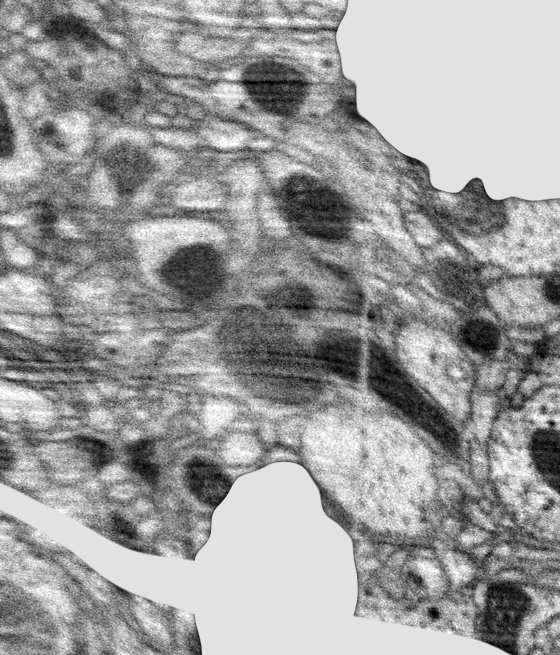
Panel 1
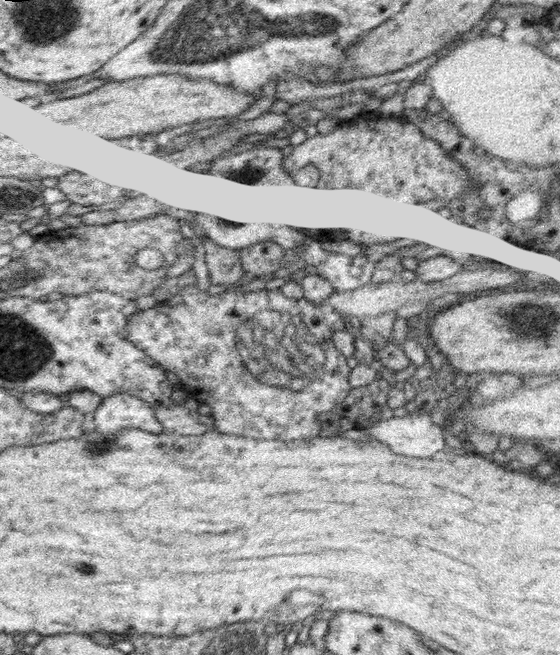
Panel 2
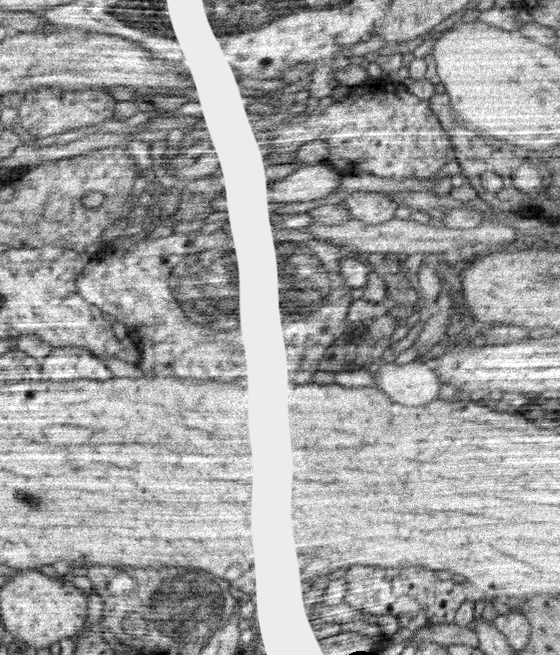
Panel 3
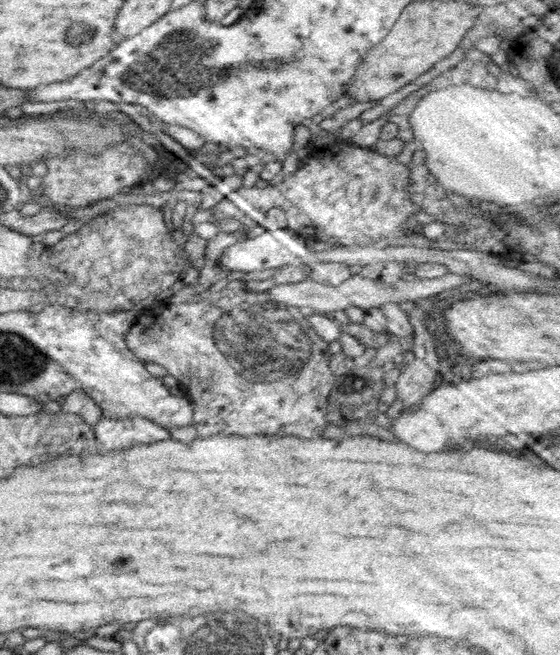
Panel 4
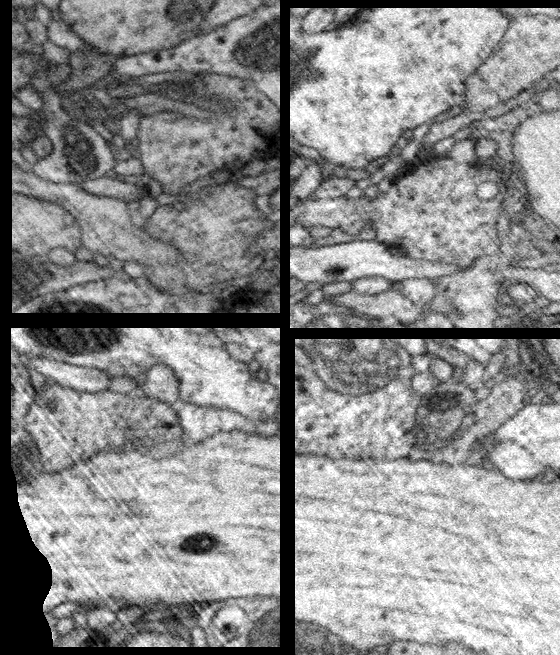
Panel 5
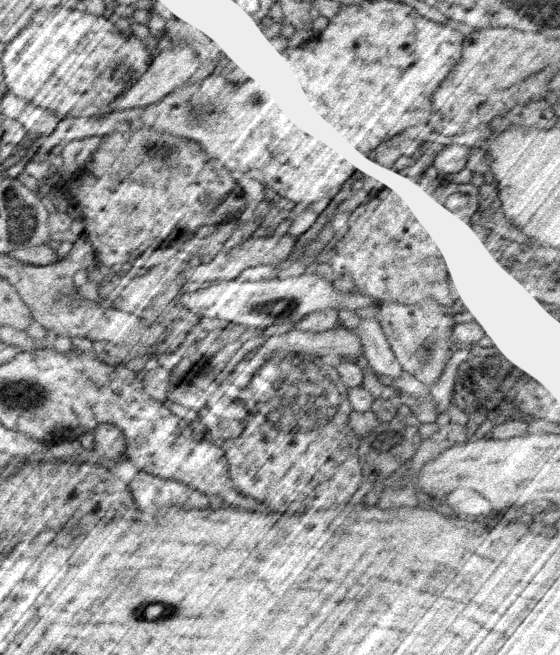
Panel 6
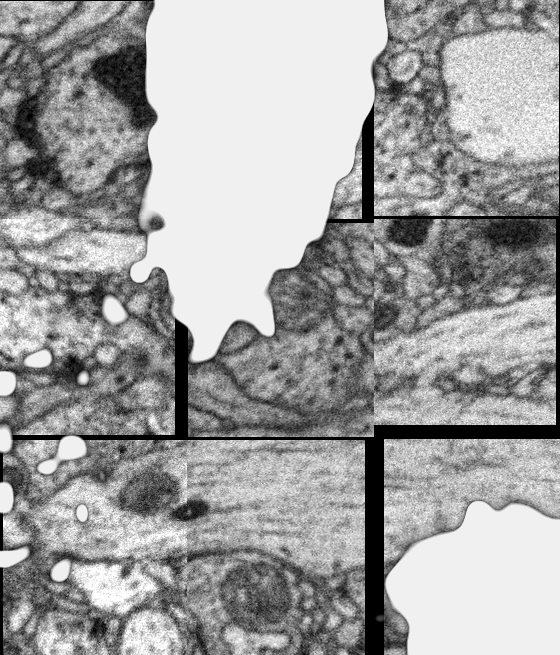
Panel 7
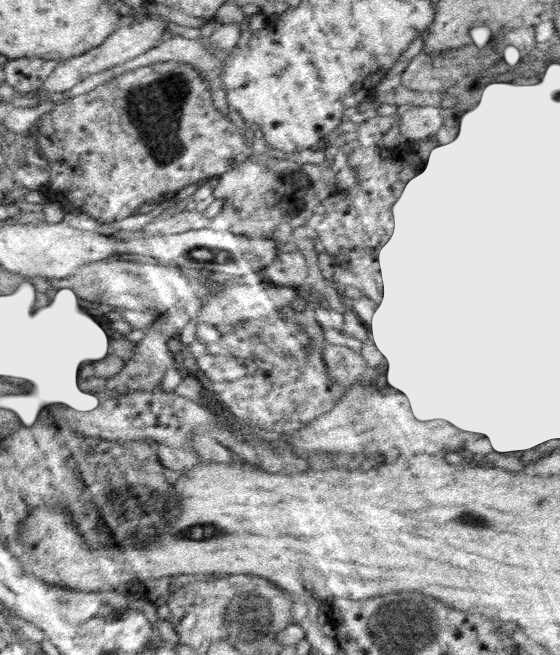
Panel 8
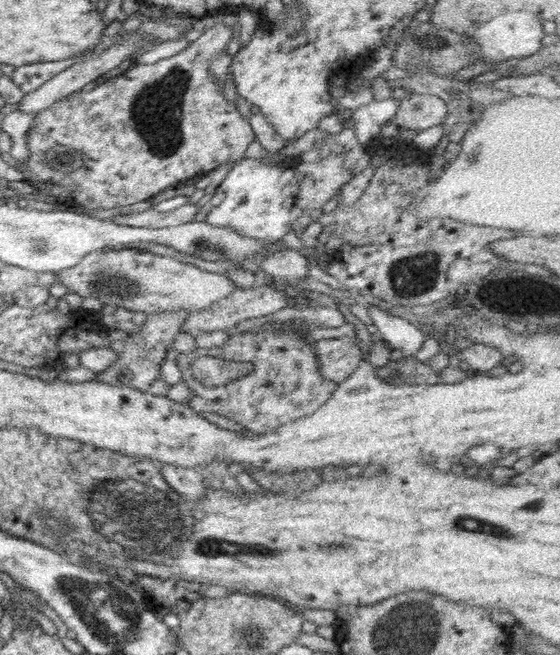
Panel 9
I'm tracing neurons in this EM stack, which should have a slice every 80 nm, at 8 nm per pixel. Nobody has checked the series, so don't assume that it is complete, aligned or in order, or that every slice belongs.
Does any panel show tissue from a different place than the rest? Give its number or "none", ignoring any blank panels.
1

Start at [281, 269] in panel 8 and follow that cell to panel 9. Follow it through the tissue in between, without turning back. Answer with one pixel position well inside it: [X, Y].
[286, 266]

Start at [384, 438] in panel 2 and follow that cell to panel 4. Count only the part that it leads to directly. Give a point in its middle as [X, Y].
[423, 431]

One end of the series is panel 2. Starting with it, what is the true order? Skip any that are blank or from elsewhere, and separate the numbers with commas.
2, 3, 4, 5, 6, 7, 8, 9

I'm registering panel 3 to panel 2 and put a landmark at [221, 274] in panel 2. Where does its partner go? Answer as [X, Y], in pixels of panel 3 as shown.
[162, 212]

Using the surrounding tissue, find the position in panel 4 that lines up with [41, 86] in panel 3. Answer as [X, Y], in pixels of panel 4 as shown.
[62, 160]

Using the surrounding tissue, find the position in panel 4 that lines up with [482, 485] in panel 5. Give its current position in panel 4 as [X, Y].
[403, 465]

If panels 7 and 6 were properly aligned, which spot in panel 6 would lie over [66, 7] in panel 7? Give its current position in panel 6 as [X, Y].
[113, 84]

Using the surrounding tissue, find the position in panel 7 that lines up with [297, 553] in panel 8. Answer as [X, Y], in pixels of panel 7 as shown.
[305, 524]

